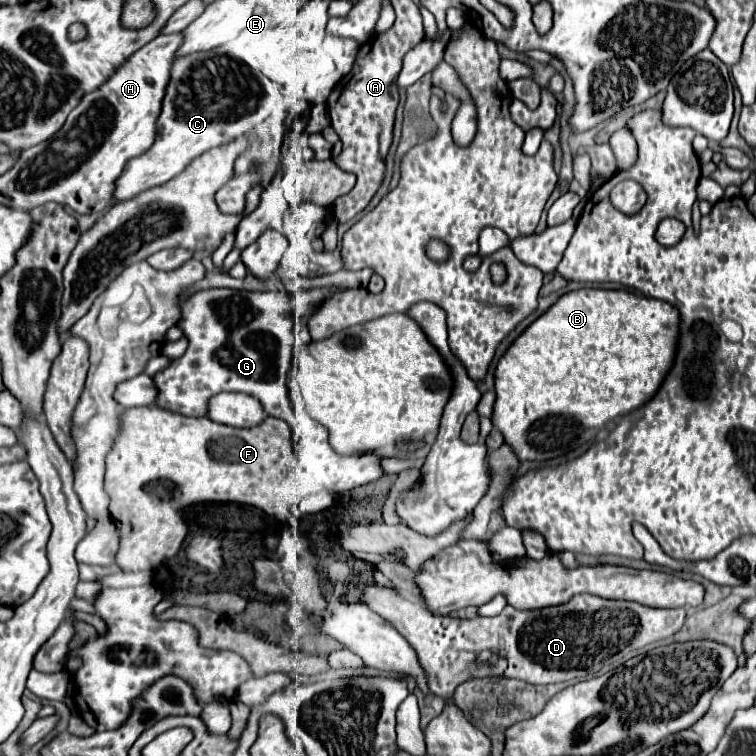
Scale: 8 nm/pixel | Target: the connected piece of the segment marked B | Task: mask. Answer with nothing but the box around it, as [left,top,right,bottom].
[492,289,680,461]

